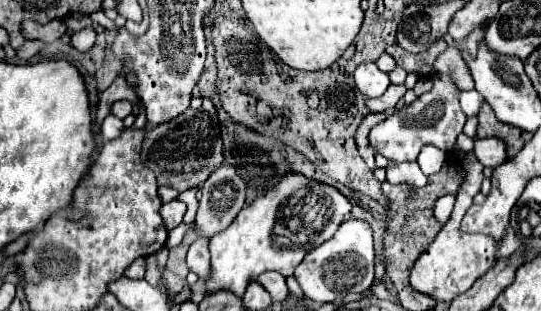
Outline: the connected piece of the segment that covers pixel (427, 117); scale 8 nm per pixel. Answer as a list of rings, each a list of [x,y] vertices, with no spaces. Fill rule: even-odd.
[[[436,73],[432,77],[432,83],[434,85],[428,93],[420,95],[414,103],[404,105],[400,111],[392,113],[386,121],[382,121],[370,131],[370,145],[390,161],[414,161],[422,145],[426,143],[432,143],[442,151],[450,151],[456,143],[458,133],[462,133],[466,115],[458,103],[460,89],[448,73]]]

